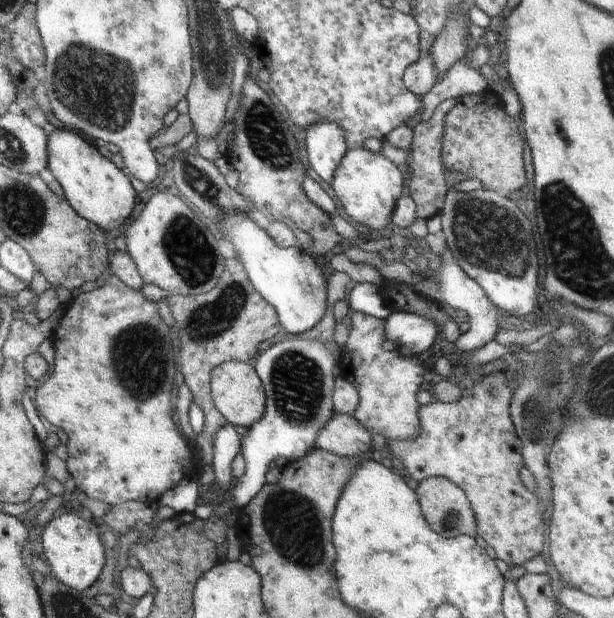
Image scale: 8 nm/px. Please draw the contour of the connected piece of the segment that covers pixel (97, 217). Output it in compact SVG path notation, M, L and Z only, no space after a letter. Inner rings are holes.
M55 129L47 139L47 168L62 186L68 204L82 218L93 222L104 232L118 229L130 216L137 201L137 192L126 173L74 131Z

